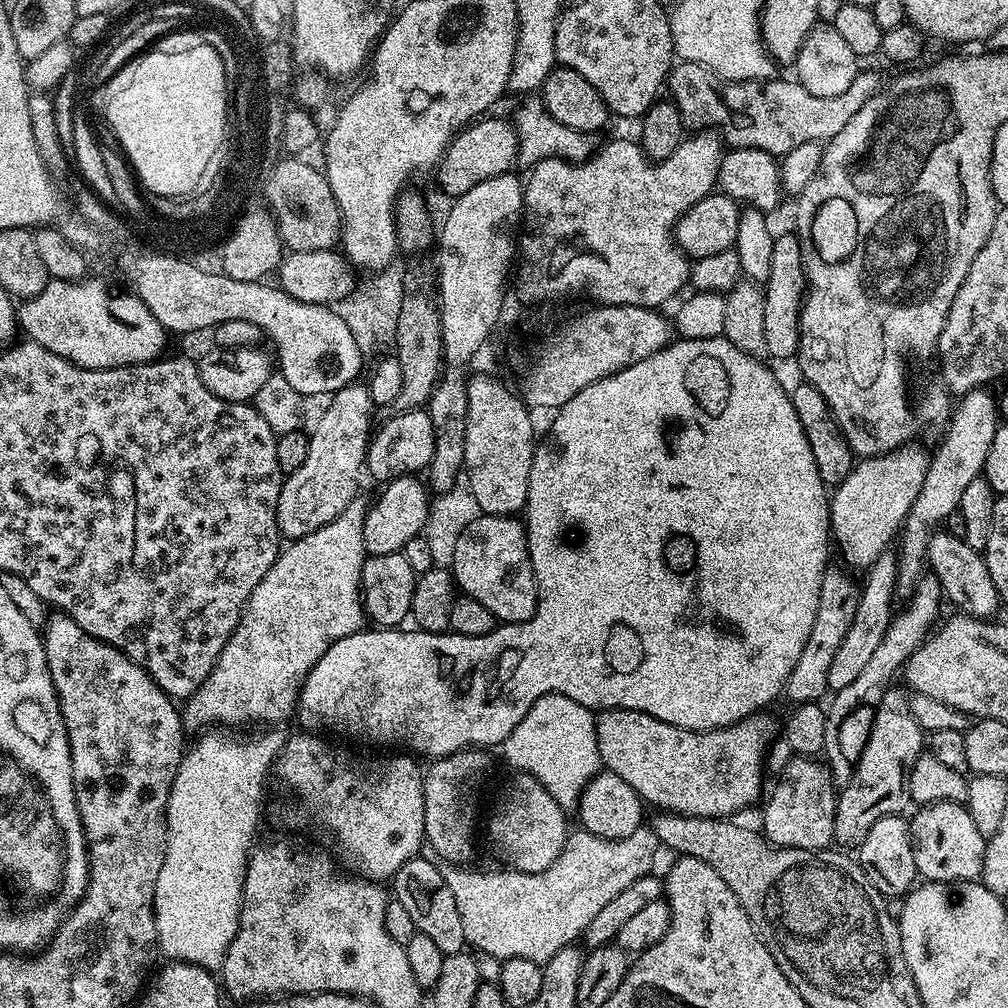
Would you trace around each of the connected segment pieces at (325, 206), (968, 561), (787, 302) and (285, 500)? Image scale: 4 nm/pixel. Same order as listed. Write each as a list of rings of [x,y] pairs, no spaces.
[[[280,158],[264,180],[262,189],[285,249],[293,252],[326,250],[335,249],[340,244],[338,202],[323,171],[317,165],[315,168],[307,164],[304,158]]]
[[[947,530],[933,532],[926,553],[926,564],[931,575],[940,583],[940,591],[952,604],[957,604],[959,611],[966,616],[974,616],[987,621],[995,617],[995,612],[1002,608],[1000,595],[990,578],[983,555],[975,552],[966,543],[963,536],[952,536]]]
[[[795,234],[777,235],[773,242],[770,276],[762,284],[766,302],[766,353],[776,360],[788,360],[800,350],[800,305],[806,291],[804,265],[800,262],[800,238]]]
[[[367,383],[348,384],[342,390],[331,393],[328,402],[316,425],[310,428],[310,454],[306,454],[306,462],[302,462],[298,470],[287,473],[280,485],[276,517],[280,535],[288,542],[314,534],[314,530],[338,518],[338,514],[342,514],[342,510],[346,510],[359,493],[356,491],[360,488],[360,472],[362,476],[366,468],[368,441],[374,428],[374,405]]]

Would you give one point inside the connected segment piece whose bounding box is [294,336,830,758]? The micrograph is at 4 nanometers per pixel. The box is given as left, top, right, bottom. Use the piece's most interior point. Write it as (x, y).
(678, 528)

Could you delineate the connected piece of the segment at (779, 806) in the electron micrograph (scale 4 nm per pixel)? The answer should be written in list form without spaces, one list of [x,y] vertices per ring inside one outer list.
[[[797,754],[791,758],[793,760],[784,768],[784,777],[777,782],[764,808],[762,835],[769,845],[777,848],[801,848],[819,852],[827,849],[834,840],[838,788],[832,785],[834,776],[829,772],[827,763]]]

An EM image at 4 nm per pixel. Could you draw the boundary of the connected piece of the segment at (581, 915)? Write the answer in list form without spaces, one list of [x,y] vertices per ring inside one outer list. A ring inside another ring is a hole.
[[[644,824],[631,836],[614,840],[585,830],[577,831],[569,833],[562,853],[544,871],[522,872],[508,868],[504,872],[482,872],[469,865],[437,863],[444,882],[454,895],[467,945],[501,960],[518,957],[545,964],[560,949],[575,943],[611,899],[653,871],[656,854],[662,846],[652,828]]]

